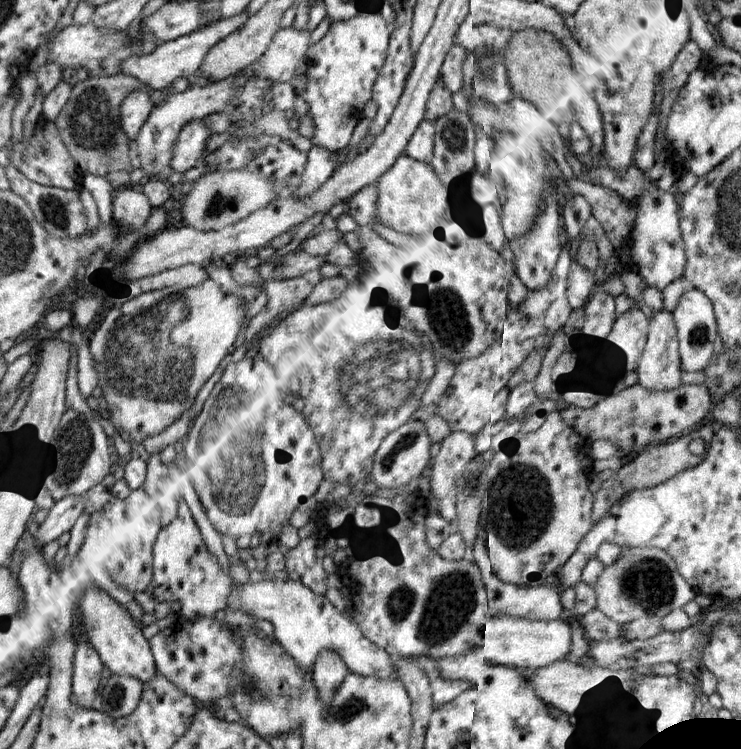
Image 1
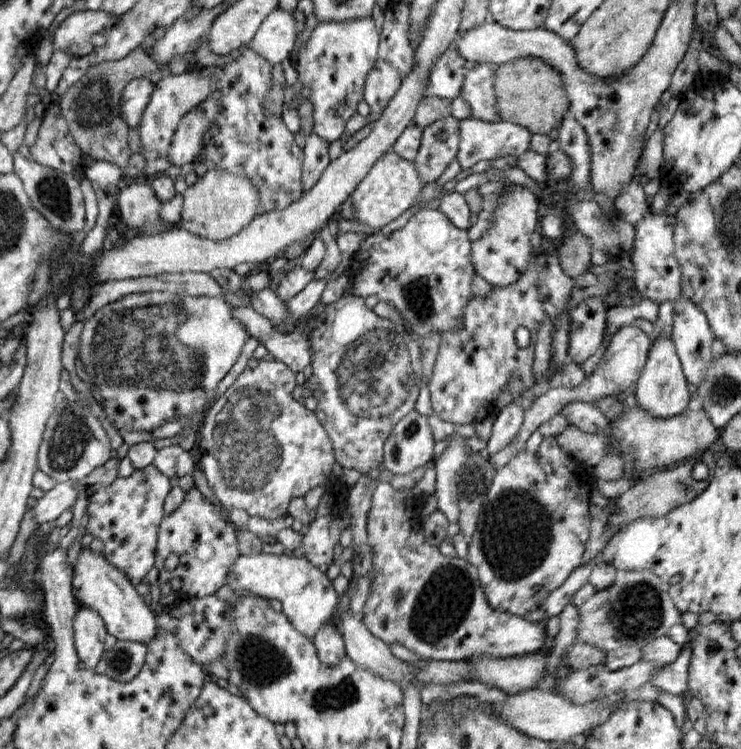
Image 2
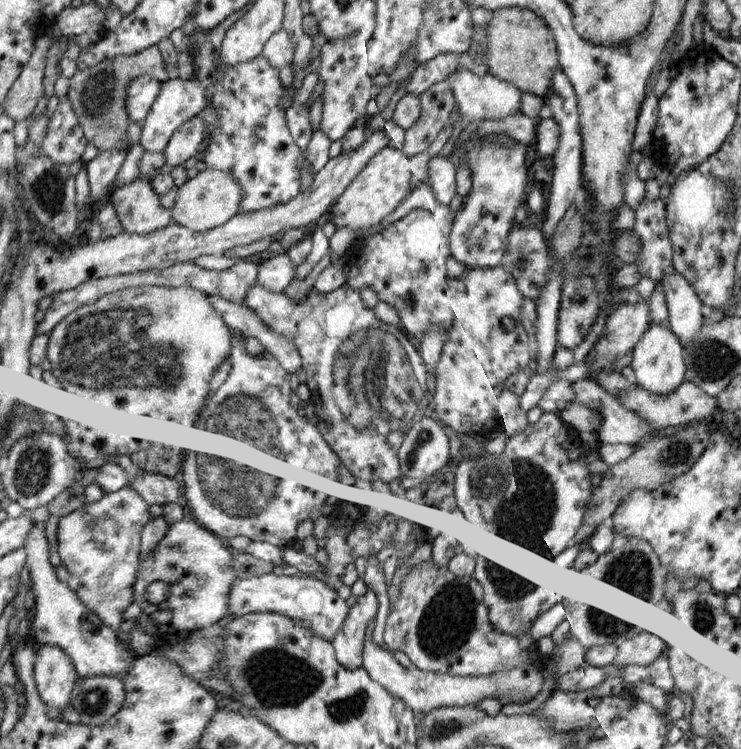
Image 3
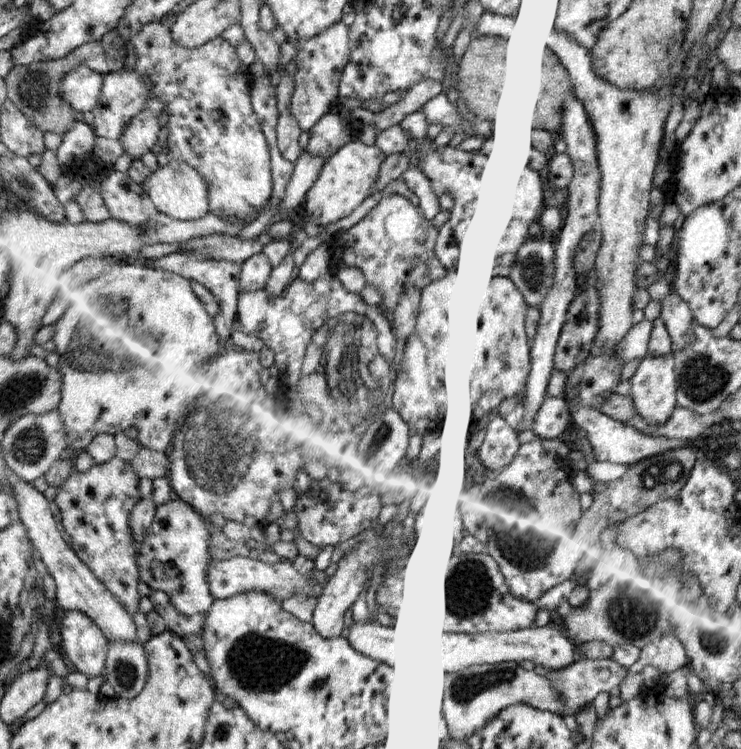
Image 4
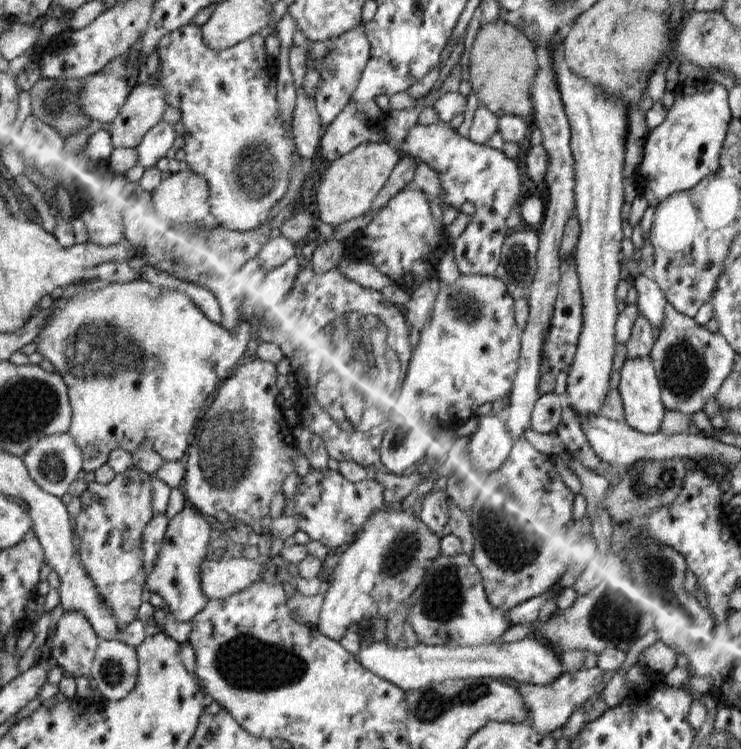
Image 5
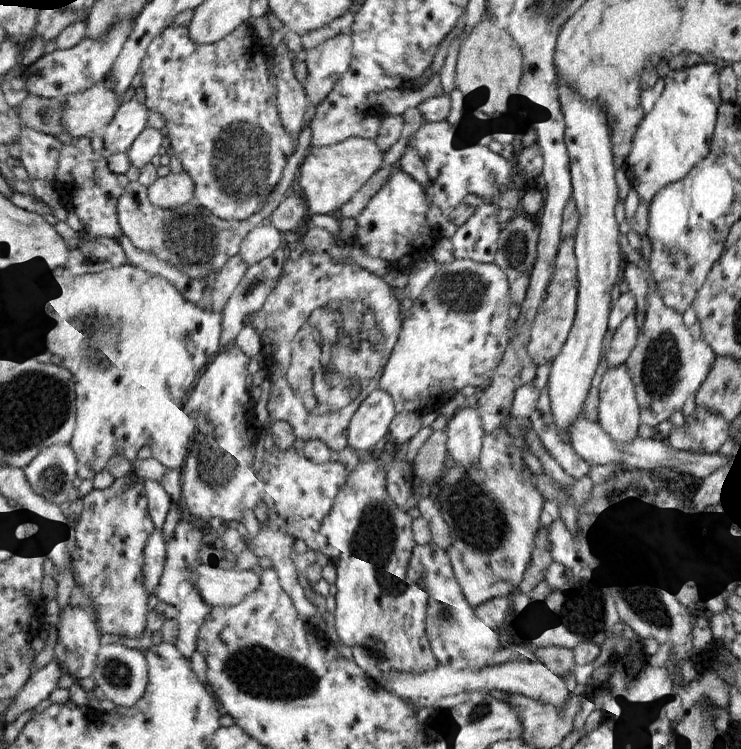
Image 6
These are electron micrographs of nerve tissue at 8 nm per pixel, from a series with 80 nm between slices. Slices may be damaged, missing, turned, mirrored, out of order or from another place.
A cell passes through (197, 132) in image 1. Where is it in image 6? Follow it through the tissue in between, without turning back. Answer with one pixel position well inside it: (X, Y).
(148, 145)

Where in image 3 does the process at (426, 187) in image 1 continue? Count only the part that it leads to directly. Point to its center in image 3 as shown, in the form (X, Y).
(383, 182)

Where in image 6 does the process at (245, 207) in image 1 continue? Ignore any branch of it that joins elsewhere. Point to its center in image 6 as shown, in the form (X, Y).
(176, 190)

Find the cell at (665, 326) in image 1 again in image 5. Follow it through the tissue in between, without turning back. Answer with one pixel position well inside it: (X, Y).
(640, 391)

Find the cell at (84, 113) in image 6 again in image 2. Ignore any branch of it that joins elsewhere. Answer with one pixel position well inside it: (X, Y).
(135, 98)

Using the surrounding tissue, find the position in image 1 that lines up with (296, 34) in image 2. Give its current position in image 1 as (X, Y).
(302, 51)

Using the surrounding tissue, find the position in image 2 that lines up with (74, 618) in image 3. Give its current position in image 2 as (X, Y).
(103, 579)

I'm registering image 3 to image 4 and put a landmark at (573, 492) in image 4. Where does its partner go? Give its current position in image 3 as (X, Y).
(583, 472)

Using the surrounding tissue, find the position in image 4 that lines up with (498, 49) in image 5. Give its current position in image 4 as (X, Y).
(481, 55)

